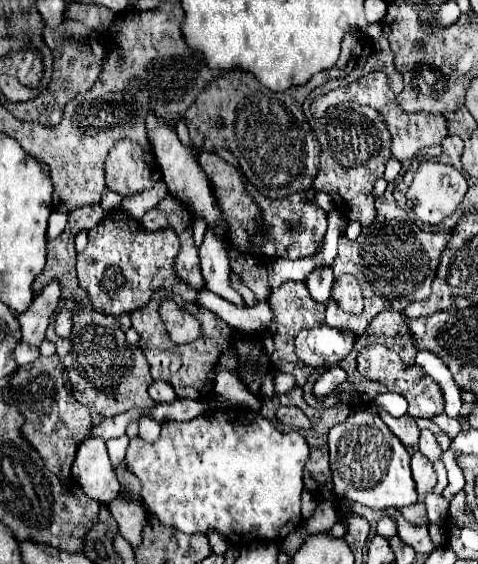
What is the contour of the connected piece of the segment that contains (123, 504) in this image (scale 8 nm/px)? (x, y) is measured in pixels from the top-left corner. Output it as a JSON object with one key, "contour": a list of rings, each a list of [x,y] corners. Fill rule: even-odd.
{"contour":[[[119,497],[107,505],[119,525],[119,533],[131,543],[137,545],[141,541],[141,527],[145,523],[145,509],[137,499]]]}

